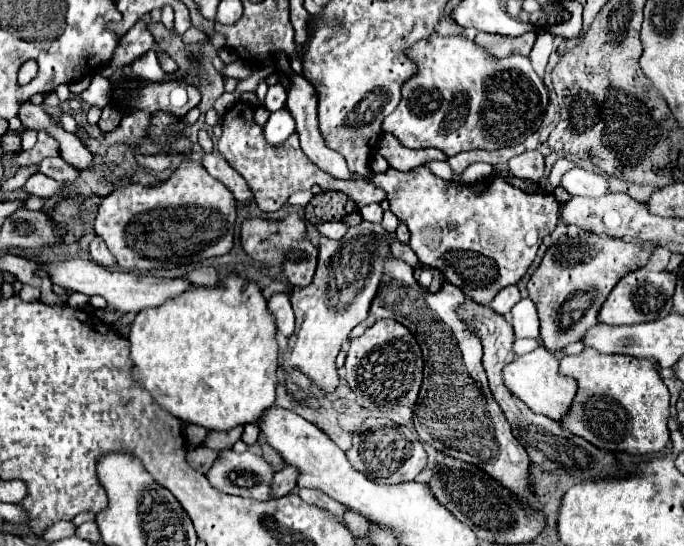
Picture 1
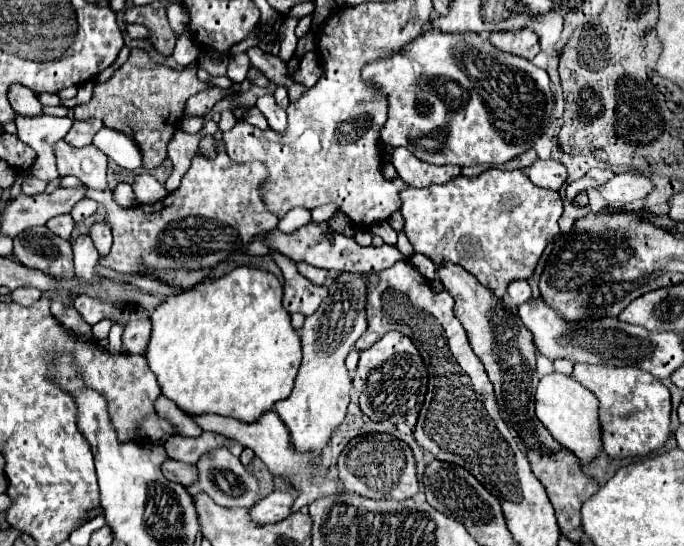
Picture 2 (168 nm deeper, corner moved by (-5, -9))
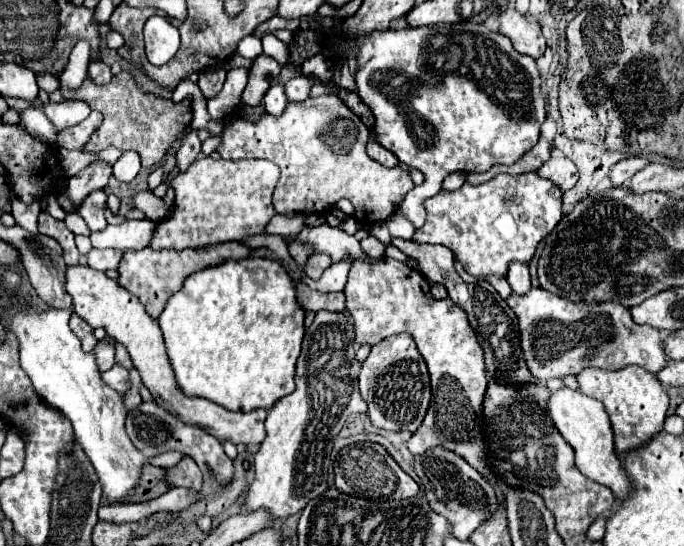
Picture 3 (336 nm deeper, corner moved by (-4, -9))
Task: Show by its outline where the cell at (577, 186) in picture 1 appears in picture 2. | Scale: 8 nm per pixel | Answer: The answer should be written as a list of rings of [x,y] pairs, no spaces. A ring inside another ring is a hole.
[[[628,171],[628,173],[614,175],[606,185],[598,187],[598,191],[610,205],[614,203],[630,205],[634,201],[644,199],[652,191],[652,183],[648,177]]]

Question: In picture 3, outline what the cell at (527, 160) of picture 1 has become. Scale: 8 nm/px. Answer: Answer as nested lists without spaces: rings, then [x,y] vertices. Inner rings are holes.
[[[551,157],[539,171],[537,175],[553,181],[561,191],[571,189],[577,179],[579,179],[579,171],[575,167],[575,163],[567,157]]]

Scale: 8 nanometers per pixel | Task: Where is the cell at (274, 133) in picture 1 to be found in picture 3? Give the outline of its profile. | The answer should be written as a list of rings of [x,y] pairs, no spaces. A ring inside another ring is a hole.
[[[281,83],[269,87],[269,91],[265,93],[265,99],[263,99],[265,111],[271,113],[271,115],[275,115],[275,117],[279,117],[279,115],[283,113],[283,109],[285,109],[287,103],[289,103],[289,99],[287,99],[287,95],[285,95]]]

